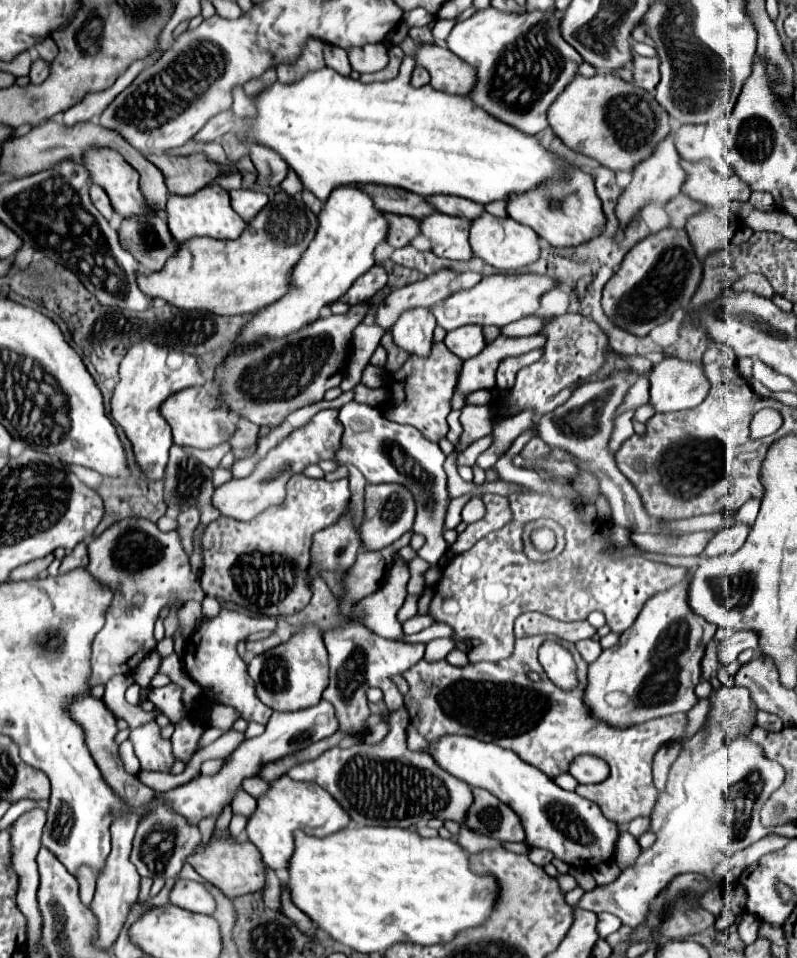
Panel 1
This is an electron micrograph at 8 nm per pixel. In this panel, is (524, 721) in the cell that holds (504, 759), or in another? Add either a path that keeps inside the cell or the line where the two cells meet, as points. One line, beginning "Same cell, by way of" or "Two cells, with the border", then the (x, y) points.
Two cells, with the border (472, 737), (497, 744), (505, 749), (510, 749), (517, 753), (517, 755), (520, 755), (523, 761), (538, 767), (543, 772)

